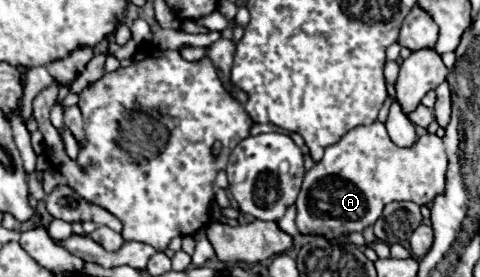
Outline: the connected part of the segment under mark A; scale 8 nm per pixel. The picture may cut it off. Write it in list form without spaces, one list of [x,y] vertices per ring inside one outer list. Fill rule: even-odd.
[[[372,122],[370,126],[360,126],[344,134],[336,144],[330,144],[320,162],[306,172],[302,190],[298,194],[296,206],[296,226],[302,234],[320,234],[326,238],[348,236],[352,232],[362,232],[374,224],[388,202],[394,200],[412,200],[416,204],[428,204],[438,194],[444,192],[444,174],[446,174],[446,152],[442,138],[436,134],[424,134],[412,148],[400,148],[390,139],[384,124]]]

